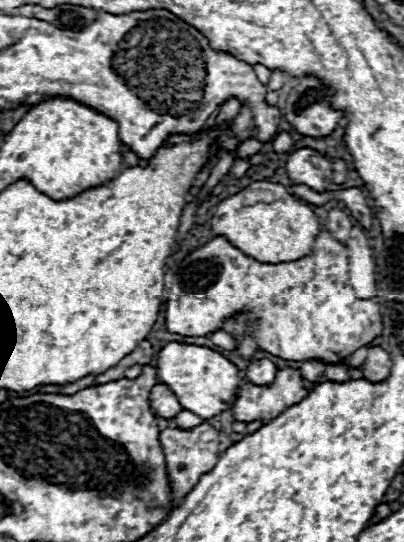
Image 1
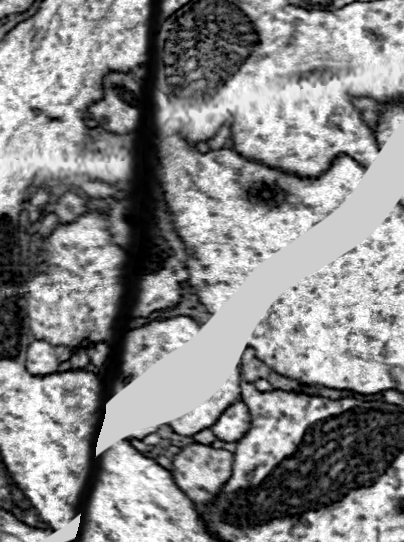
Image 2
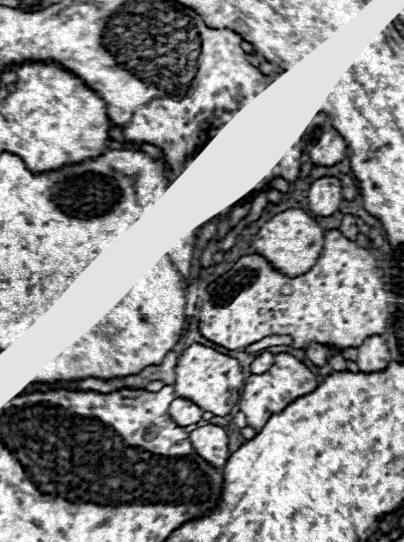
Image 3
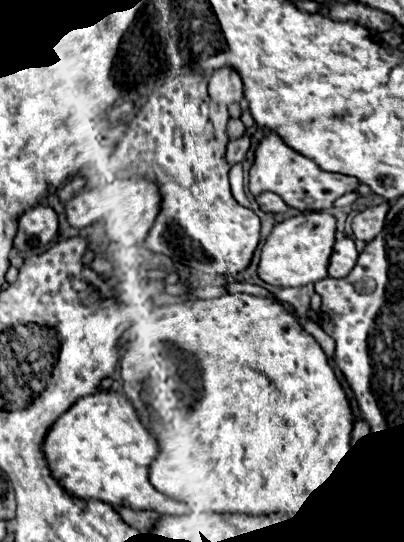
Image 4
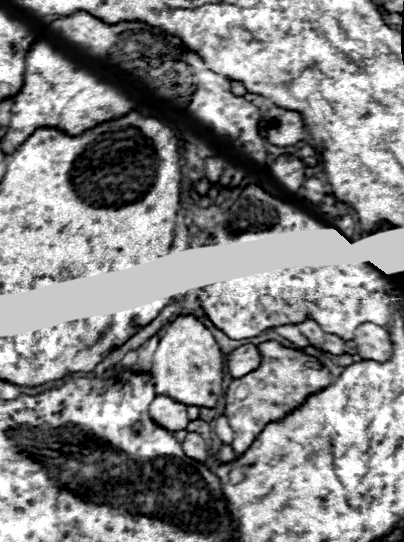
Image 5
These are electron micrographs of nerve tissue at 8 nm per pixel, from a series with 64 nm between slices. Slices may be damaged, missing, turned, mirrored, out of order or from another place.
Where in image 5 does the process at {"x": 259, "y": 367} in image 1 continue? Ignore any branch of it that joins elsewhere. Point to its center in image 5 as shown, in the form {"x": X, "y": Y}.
{"x": 245, "y": 359}

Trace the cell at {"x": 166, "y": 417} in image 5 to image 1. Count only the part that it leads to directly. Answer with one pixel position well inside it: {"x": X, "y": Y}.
{"x": 163, "y": 401}

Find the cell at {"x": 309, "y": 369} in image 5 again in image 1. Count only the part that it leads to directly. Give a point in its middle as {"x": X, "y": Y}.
{"x": 254, "y": 403}

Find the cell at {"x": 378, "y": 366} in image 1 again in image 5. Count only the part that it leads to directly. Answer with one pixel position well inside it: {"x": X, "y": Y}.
{"x": 374, "y": 342}

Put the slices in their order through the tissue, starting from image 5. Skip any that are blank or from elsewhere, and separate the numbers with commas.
5, 4, 3, 2, 1

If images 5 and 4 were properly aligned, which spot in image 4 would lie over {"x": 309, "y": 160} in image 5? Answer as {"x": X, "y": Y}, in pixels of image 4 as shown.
{"x": 70, "y": 192}

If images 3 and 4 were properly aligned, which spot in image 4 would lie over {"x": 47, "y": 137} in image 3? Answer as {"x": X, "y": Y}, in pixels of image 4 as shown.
{"x": 125, "y": 441}

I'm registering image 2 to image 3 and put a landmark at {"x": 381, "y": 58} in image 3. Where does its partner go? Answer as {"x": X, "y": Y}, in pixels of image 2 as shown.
{"x": 53, "y": 32}

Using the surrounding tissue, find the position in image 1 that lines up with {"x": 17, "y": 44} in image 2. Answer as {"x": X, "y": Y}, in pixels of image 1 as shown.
{"x": 402, "y": 54}

